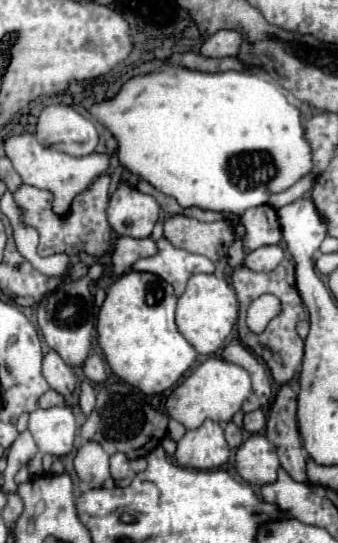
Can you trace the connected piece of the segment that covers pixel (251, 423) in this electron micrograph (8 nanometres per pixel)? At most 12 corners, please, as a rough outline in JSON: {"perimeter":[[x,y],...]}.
{"perimeter":[[254,410],[244,418],[244,430],[262,432],[266,426],[264,410]]}

